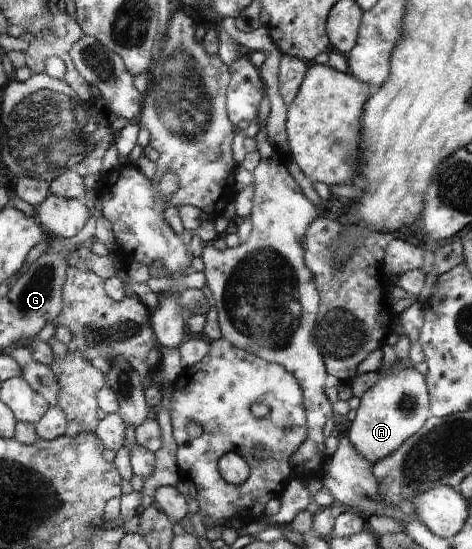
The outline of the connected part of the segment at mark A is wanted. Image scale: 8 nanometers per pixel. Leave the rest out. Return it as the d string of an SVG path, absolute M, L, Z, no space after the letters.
M396 366L378 368L381 378L362 396L356 417L347 430L352 446L372 466L392 455L405 440L416 434L428 422L428 391L424 375L413 366L402 369Z

